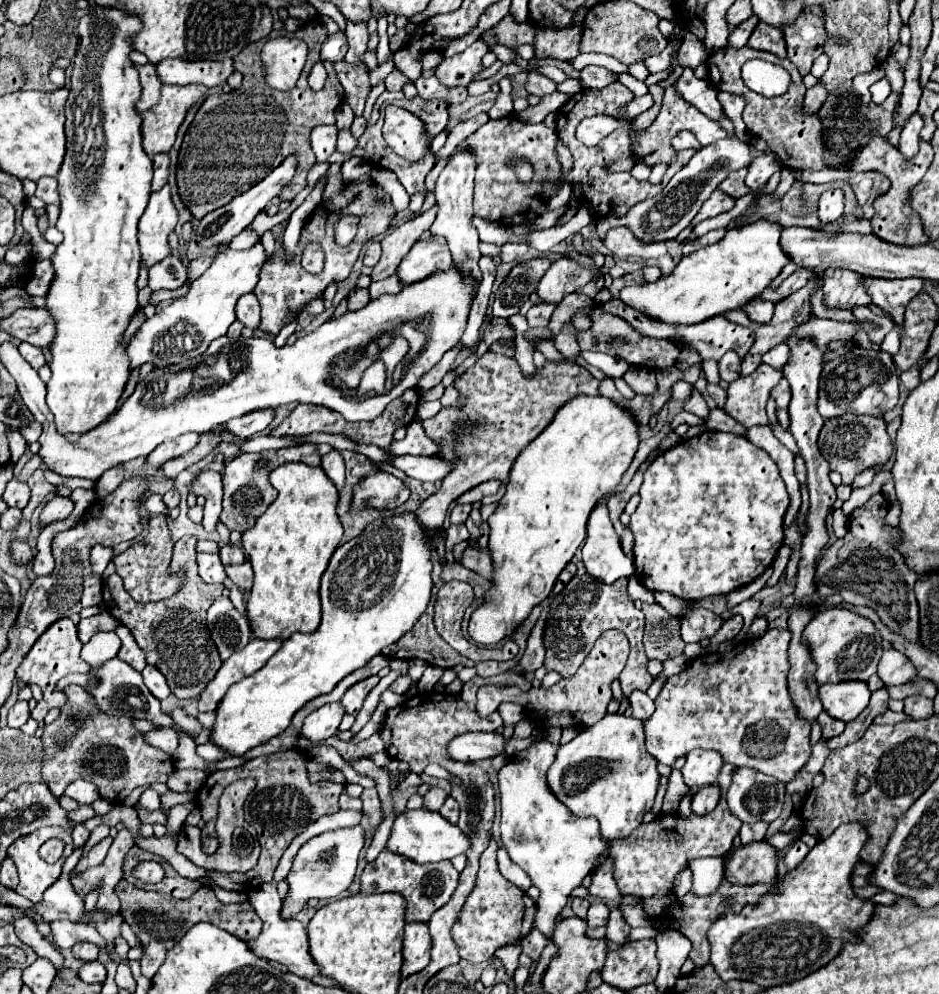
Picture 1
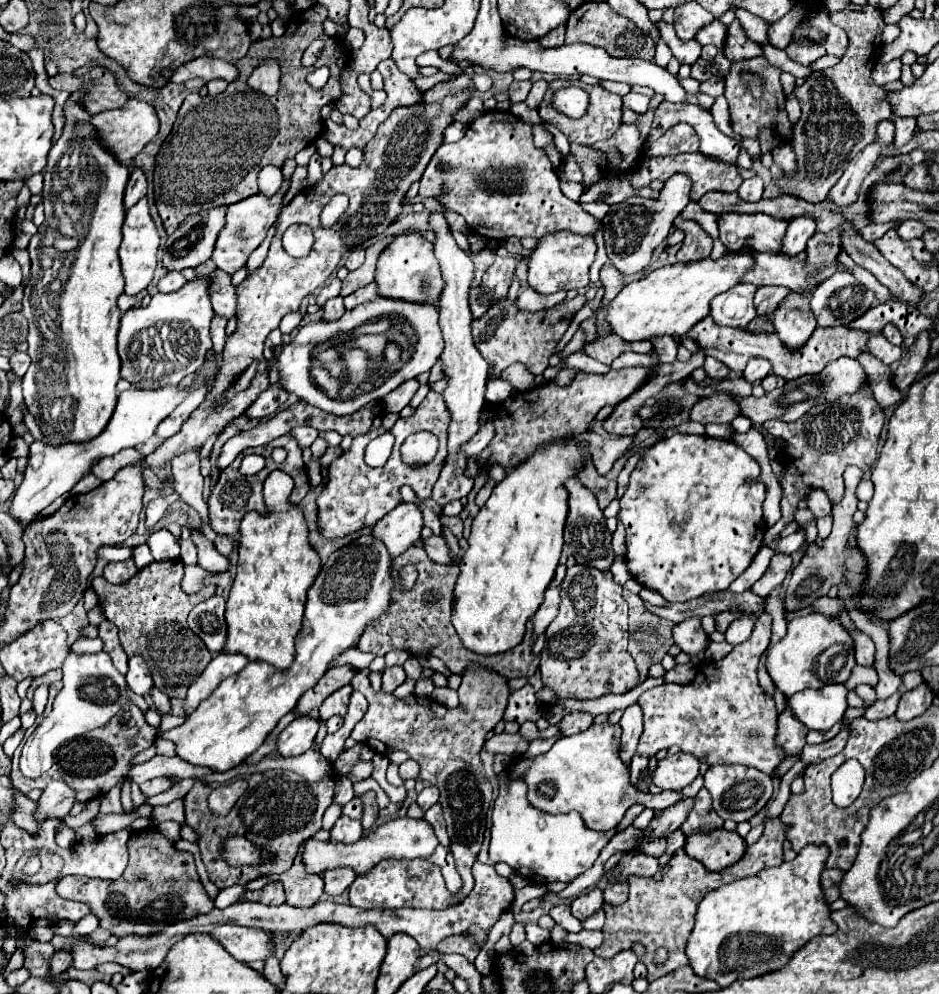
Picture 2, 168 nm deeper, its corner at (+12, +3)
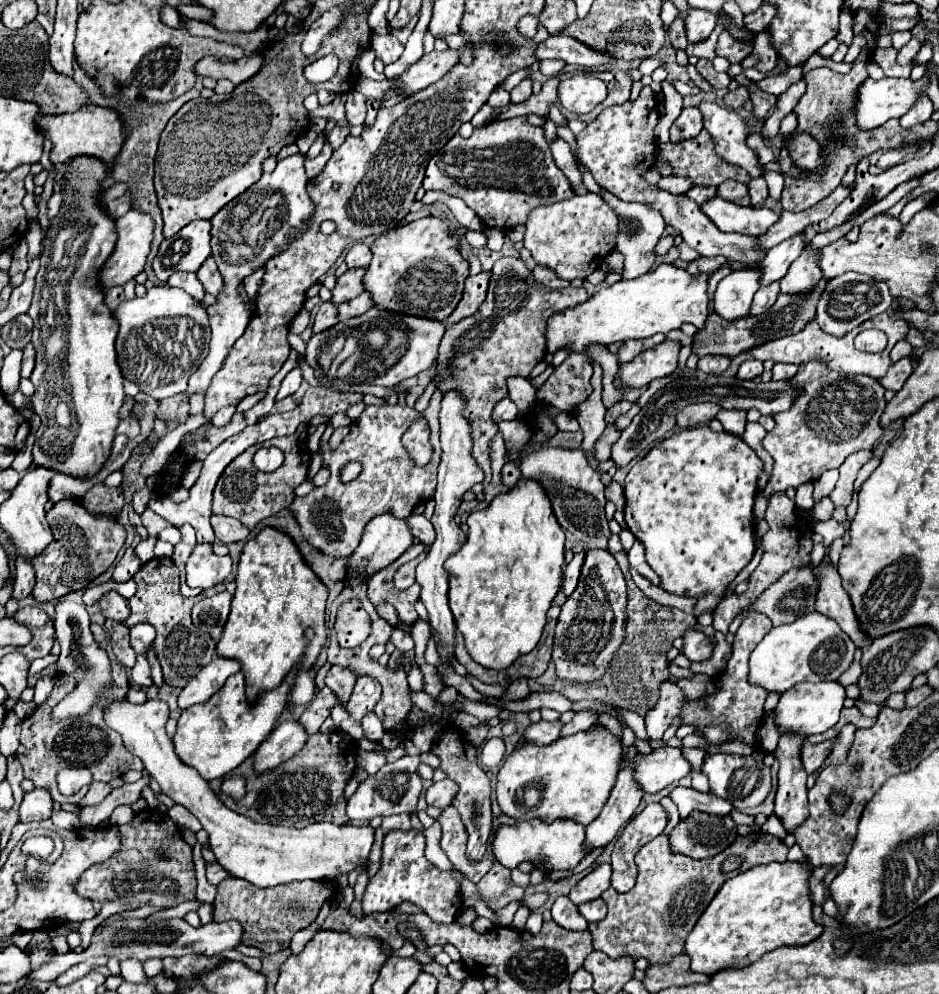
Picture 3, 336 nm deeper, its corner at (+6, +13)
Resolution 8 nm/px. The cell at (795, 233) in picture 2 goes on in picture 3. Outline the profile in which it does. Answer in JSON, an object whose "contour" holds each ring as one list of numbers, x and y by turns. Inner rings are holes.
{"contour":[[802,233,782,241,780,245,776,245,772,249,768,249,766,251,766,261,762,261,760,285,766,287,774,281,780,281,788,273,788,267,792,265,792,261,798,259,802,249,804,249,804,235]]}

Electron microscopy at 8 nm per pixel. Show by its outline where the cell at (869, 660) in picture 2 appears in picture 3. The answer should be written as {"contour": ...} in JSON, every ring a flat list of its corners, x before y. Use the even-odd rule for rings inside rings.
{"contour":[[832,563,814,565,814,575,818,577,818,593,814,609,830,619,834,619,842,631,854,641,856,647,868,645,868,637,860,631,858,619,852,611,852,601,842,587,842,577]]}

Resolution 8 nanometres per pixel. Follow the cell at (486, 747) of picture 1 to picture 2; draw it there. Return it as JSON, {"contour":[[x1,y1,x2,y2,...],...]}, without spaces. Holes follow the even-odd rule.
{"contour":[[500,733,500,735,492,735,490,739,484,741,484,751,488,753,506,753,506,755,522,755,528,749,528,741,522,739,518,733,516,735,508,735,508,733]]}

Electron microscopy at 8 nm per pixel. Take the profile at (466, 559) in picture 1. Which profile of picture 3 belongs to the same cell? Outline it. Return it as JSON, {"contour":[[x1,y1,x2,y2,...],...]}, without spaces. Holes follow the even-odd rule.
{"contour":[[412,513,412,515,406,519,406,523,408,523,408,527,410,527,412,537,416,537,416,539,422,541,422,543,434,543,434,527,432,527,432,523,430,523,424,515]]}

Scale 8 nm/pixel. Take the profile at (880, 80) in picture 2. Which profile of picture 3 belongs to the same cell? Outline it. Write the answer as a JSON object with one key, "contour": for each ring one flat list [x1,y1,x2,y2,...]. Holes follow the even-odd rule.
{"contour":[[912,37,912,39,910,39,910,43,908,43,908,45,904,45,904,47,898,51,896,61,898,61,900,65,908,65,908,63,910,63,910,59,912,59,912,57,916,57,916,53,920,51,920,47,922,47,922,41,920,41,920,39,916,39,916,37]]}

